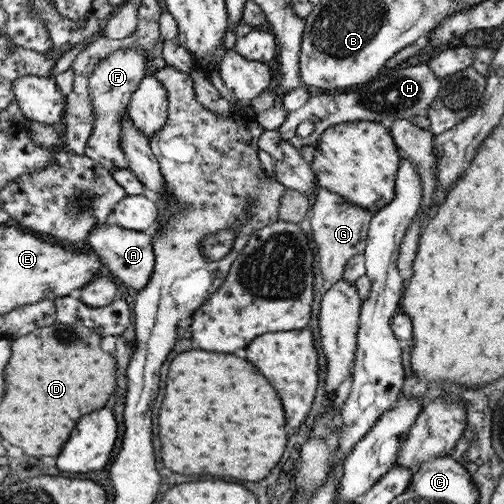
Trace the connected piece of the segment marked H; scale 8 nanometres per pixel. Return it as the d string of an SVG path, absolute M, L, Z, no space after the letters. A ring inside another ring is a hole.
M426 63L383 71L376 78L358 88L344 92L324 92L319 96L311 96L304 106L298 110L289 111L284 124L278 128L280 139L290 141L294 147L298 147L300 150L300 147L304 145L317 143L322 133L330 126L341 124L340 122L360 120L384 122L384 120L412 119L416 115L426 115L439 92L440 78L430 70ZM302 122L314 124L314 132L304 138L296 133Z

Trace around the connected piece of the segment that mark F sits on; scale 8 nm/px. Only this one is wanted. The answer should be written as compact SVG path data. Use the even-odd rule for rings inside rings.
M146 49L114 50L96 66L95 74L90 78L90 94L95 104L97 118L93 135L88 140L84 154L110 171L128 168L128 159L122 150L120 117L124 115L124 110L127 110L130 97L138 88L138 83L146 77L148 62L150 55Z

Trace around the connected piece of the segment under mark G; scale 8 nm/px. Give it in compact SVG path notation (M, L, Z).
M318 186L315 196L306 226L312 235L312 240L316 242L318 256L320 256L320 272L328 288L343 278L344 268L352 256L365 254L367 232L374 214L362 206L351 206L340 195L322 186Z

